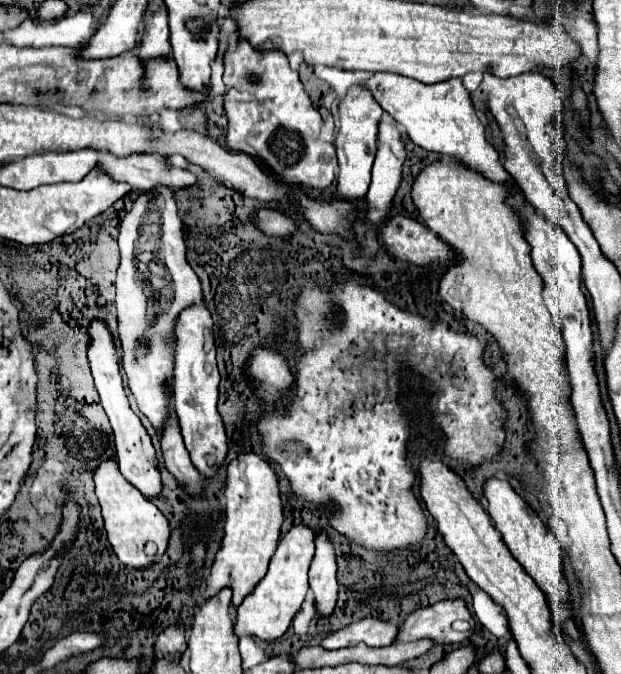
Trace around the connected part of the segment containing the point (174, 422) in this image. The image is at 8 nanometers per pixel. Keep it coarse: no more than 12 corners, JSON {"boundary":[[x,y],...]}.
{"boundary":[[176,411],[160,433],[166,469],[190,495],[202,491],[202,477],[188,457]]}

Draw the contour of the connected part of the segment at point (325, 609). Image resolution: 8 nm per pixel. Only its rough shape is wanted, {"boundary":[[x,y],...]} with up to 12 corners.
{"boundary":[[320,529],[310,563],[310,591],[320,615],[338,599],[336,555]]}

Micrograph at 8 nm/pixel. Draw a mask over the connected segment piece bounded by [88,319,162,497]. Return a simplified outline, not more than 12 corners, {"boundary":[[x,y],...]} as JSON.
{"boundary":[[88,323],[88,361],[116,439],[120,473],[160,493],[150,435],[122,385],[114,337]]}

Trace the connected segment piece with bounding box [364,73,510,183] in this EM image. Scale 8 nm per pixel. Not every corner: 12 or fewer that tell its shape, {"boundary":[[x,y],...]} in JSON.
{"boundary":[[462,79],[364,85],[416,145],[510,183]]}

